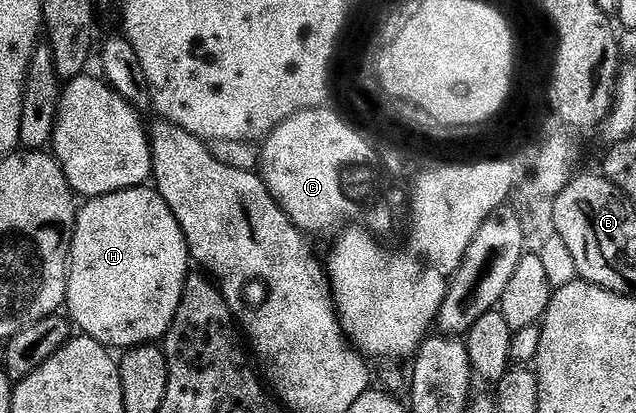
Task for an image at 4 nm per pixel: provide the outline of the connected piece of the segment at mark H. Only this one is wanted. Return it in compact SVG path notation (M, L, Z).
M130 185L120 189L110 189L102 195L94 195L88 201L80 204L77 218L73 225L69 245L69 280L65 290L65 303L69 311L67 315L74 324L81 326L80 330L84 334L94 337L104 337L106 340L118 339L124 345L134 344L136 341L157 341L169 331L173 324L175 313L181 304L181 295L185 292L185 280L191 274L191 252L189 242L185 239L183 229L175 217L175 213L167 205L167 201L161 194L149 185Z

